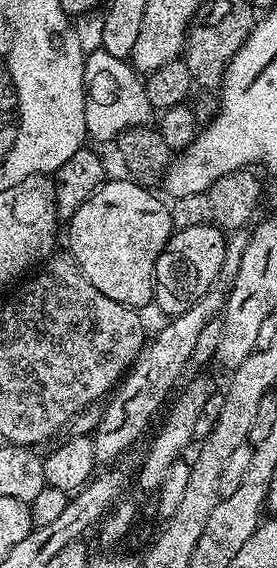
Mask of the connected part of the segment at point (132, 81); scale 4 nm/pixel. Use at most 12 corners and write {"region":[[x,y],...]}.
{"region":[[84,59],[88,138],[111,143],[154,111],[131,61]]}

